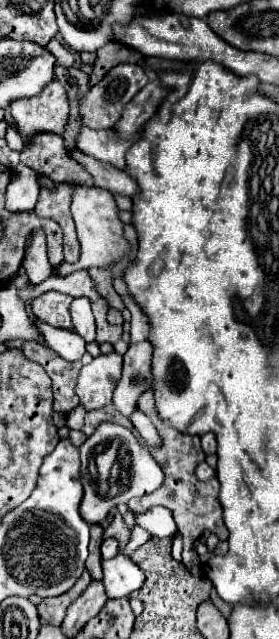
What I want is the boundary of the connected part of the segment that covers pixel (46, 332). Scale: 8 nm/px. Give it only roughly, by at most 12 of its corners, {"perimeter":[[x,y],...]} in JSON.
{"perimeter":[[37,326],[45,344],[65,360],[81,360],[85,340],[75,330]]}

